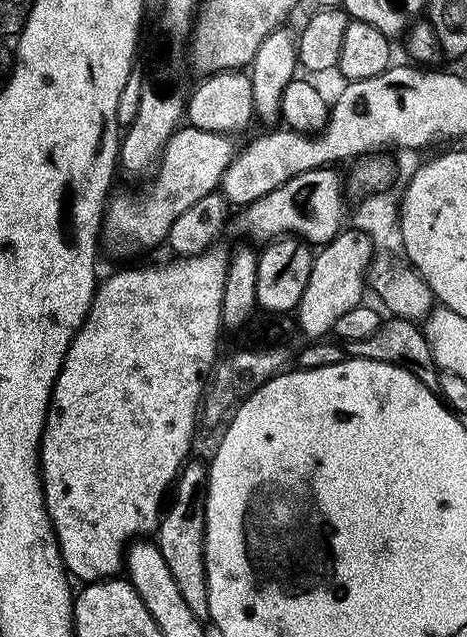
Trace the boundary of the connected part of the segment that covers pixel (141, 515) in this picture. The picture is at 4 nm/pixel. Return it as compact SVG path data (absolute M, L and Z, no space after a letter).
M211 246L207 248L205 252L201 252L195 256L170 258L167 264L150 264L147 268L126 268L123 272L112 273L103 284L101 281L101 283L95 287L90 309L86 311L84 322L78 328L78 333L72 338L72 342L66 351L66 357L62 360L62 369L54 383L54 391L50 393L50 407L46 410L46 428L42 432L42 447L40 449L40 471L42 473L42 493L46 499L46 510L50 515L50 522L54 527L54 533L58 539L58 548L62 551L62 563L66 565L67 573L69 573L75 581L77 581L76 579L82 580L81 582L108 580L117 577L119 573L123 571L124 557L128 545L135 538L149 537L151 533L157 529L160 519L160 509L163 507L162 495L164 495L165 492L167 495L168 489L175 483L180 469L187 463L188 457L191 455L189 452L190 447L194 444L194 431L197 430L198 424L200 425L200 409L204 399L204 389L207 387L208 377L211 375L212 369L220 356L220 351L218 352L218 331L222 332L224 328L221 316L221 302L222 295L224 294L228 252L226 248L224 250L218 247L219 246Z

